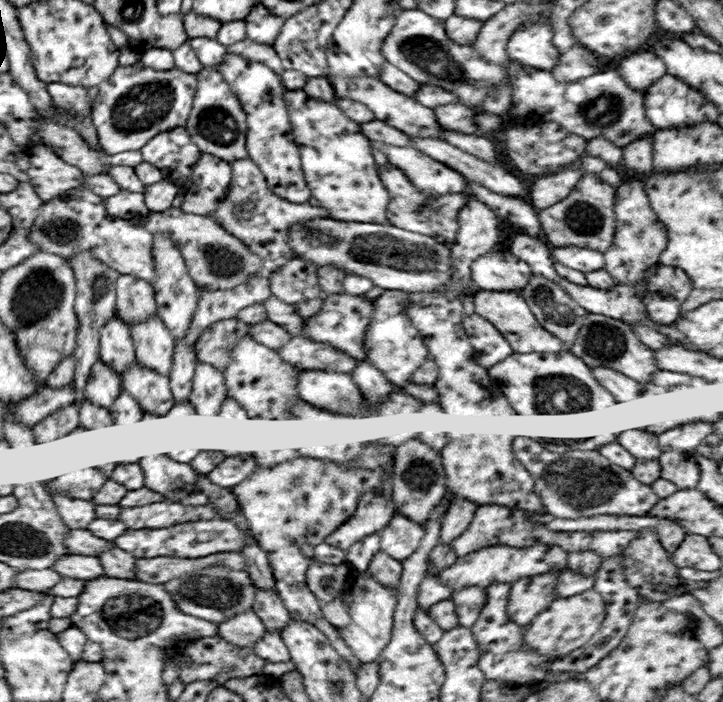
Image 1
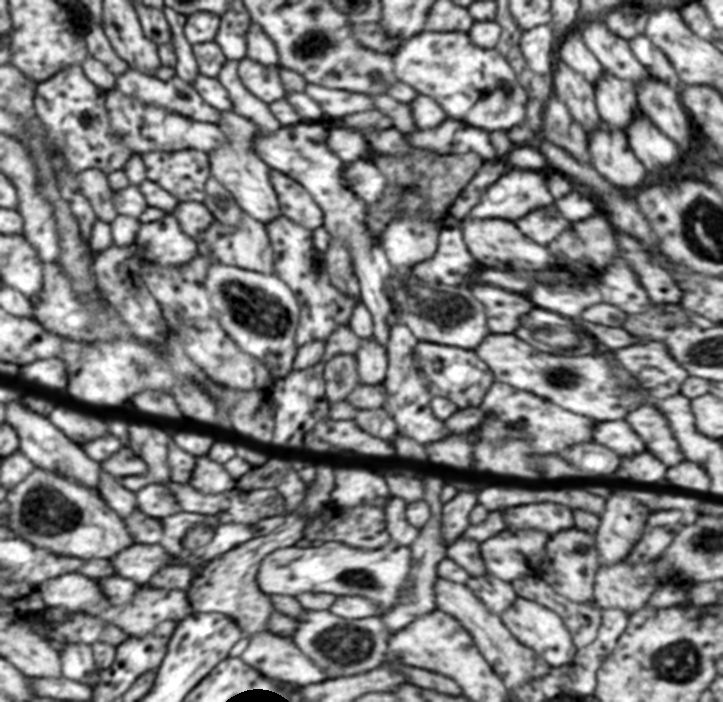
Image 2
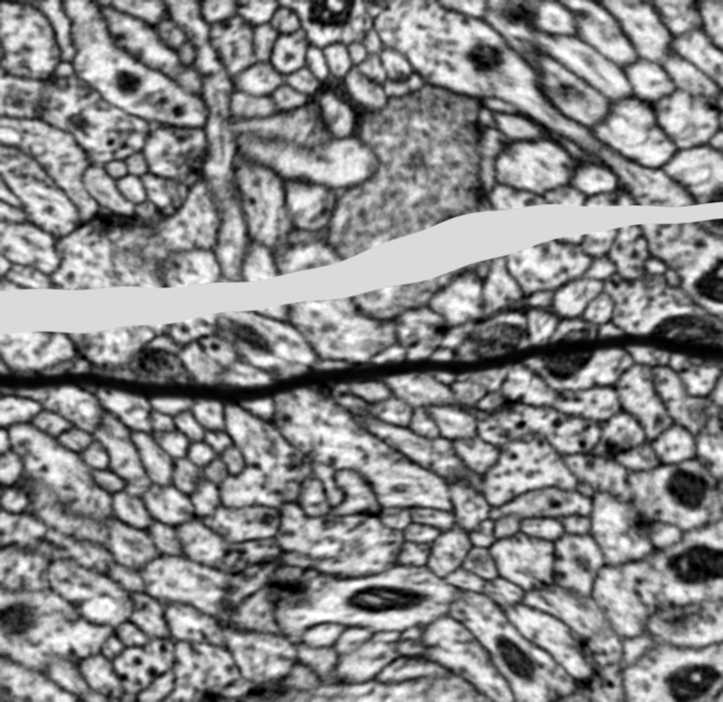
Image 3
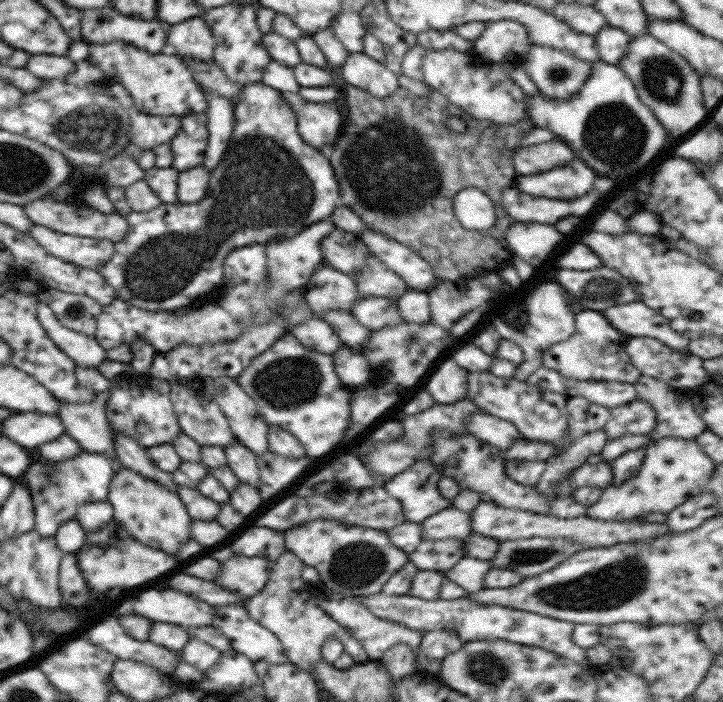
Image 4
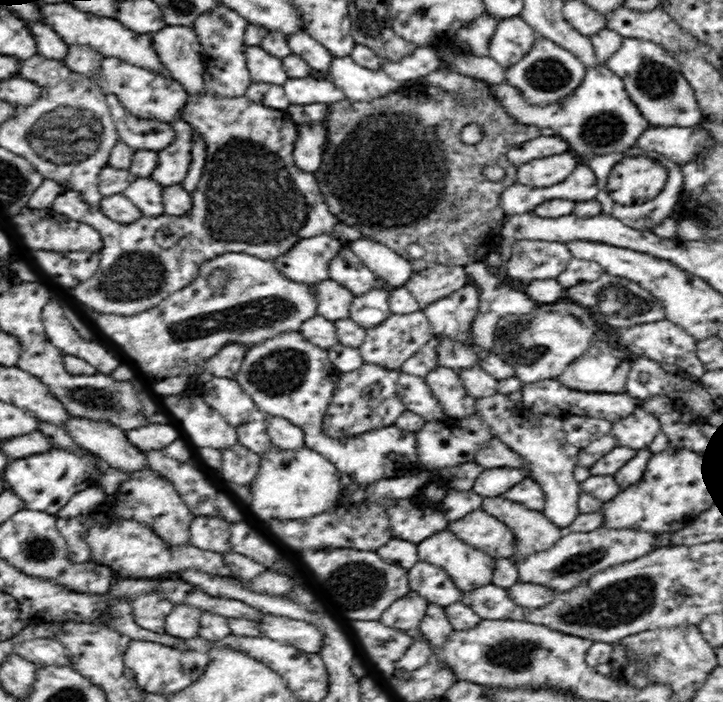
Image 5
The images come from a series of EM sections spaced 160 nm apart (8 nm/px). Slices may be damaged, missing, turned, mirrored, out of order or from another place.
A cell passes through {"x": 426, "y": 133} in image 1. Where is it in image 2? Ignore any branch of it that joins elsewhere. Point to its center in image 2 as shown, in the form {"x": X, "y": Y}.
{"x": 338, "y": 103}

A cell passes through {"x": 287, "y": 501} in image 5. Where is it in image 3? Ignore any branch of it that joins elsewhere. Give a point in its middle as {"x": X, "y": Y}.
{"x": 276, "y": 470}

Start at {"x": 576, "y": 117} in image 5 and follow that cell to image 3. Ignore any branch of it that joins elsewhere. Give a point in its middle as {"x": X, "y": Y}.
{"x": 631, "y": 133}

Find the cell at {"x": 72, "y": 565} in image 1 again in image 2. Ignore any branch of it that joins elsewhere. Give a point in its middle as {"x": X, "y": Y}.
{"x": 142, "y": 562}

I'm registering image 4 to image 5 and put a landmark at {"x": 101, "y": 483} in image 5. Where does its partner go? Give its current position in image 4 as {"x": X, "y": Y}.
{"x": 108, "y": 501}

